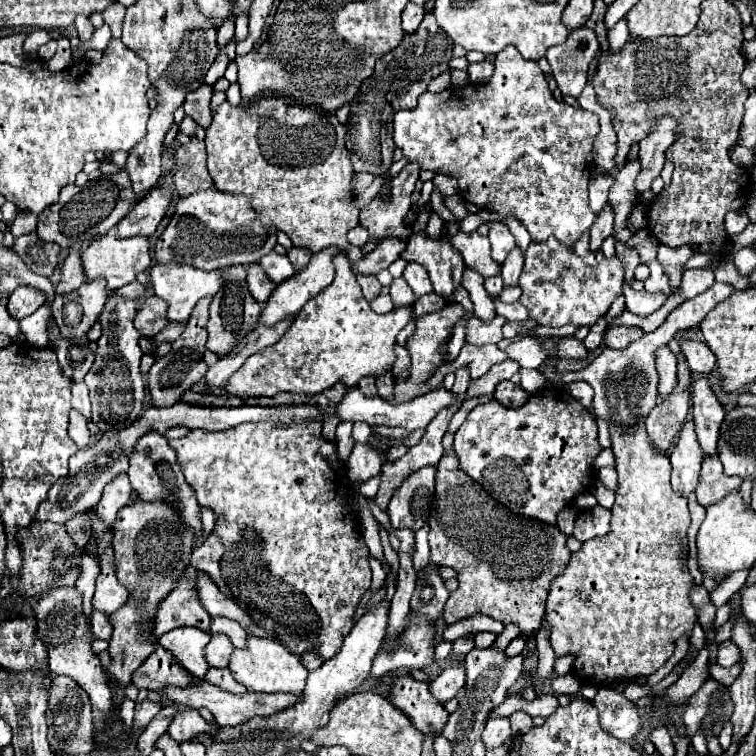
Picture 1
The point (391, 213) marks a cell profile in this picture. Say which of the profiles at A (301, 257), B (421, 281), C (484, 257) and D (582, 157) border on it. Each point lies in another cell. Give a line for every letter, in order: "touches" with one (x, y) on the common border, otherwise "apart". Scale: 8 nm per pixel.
A: apart
B: apart
C: apart
D: touches (417, 164)

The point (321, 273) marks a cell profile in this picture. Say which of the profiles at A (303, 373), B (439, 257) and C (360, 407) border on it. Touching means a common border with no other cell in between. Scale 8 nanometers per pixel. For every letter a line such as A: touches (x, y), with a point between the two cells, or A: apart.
A: touches (326, 287)
B: apart
C: apart

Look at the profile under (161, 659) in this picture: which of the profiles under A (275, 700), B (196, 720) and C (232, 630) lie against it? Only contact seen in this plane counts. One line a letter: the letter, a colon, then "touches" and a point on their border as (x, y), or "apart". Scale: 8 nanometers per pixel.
A: touches (177, 686)
B: apart
C: apart

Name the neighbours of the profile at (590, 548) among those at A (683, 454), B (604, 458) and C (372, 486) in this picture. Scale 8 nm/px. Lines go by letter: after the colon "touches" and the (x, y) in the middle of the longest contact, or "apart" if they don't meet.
A: touches (670, 481)
B: touches (614, 456)
C: apart

